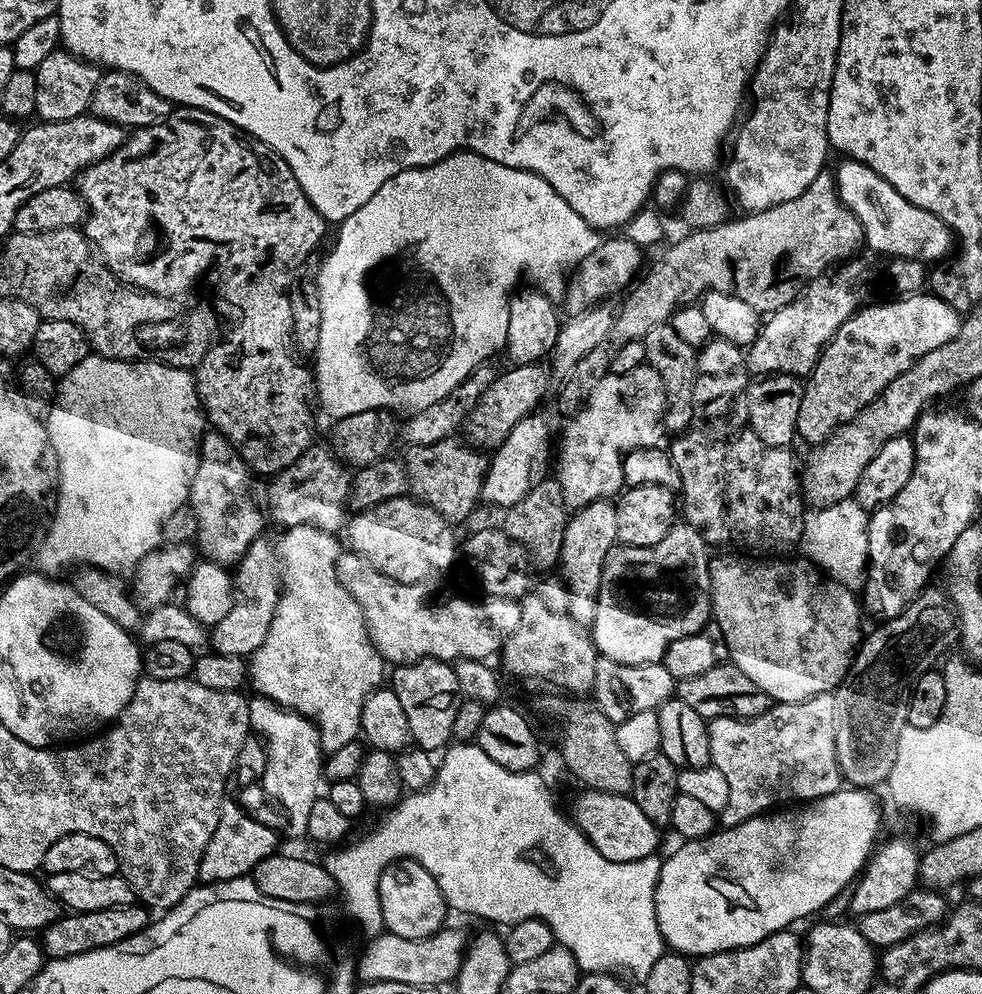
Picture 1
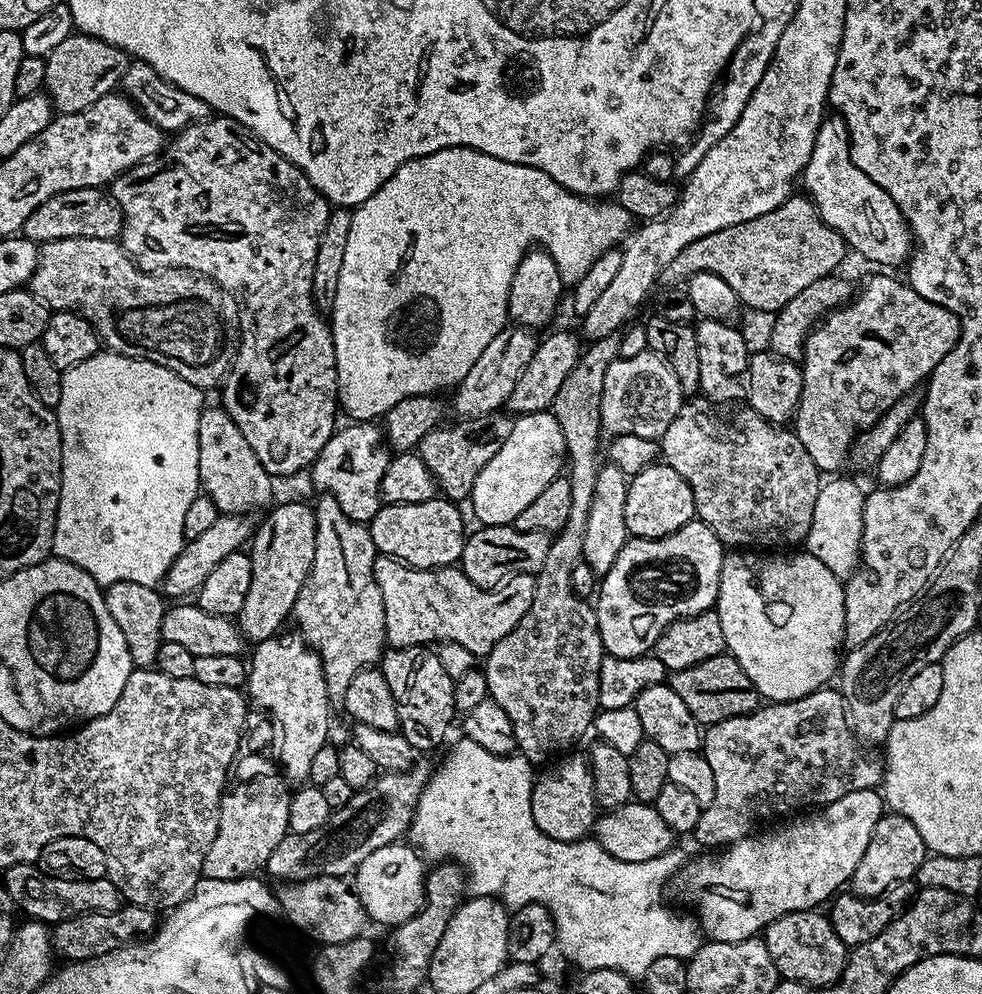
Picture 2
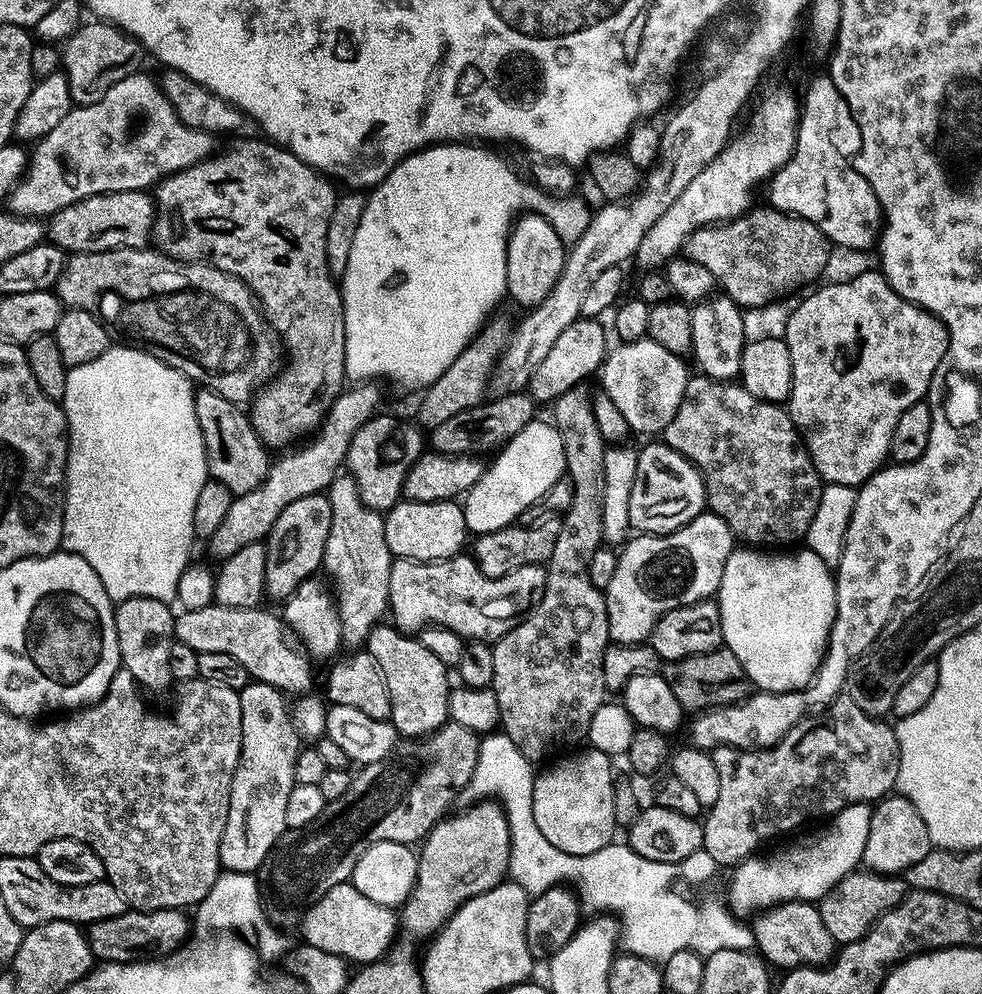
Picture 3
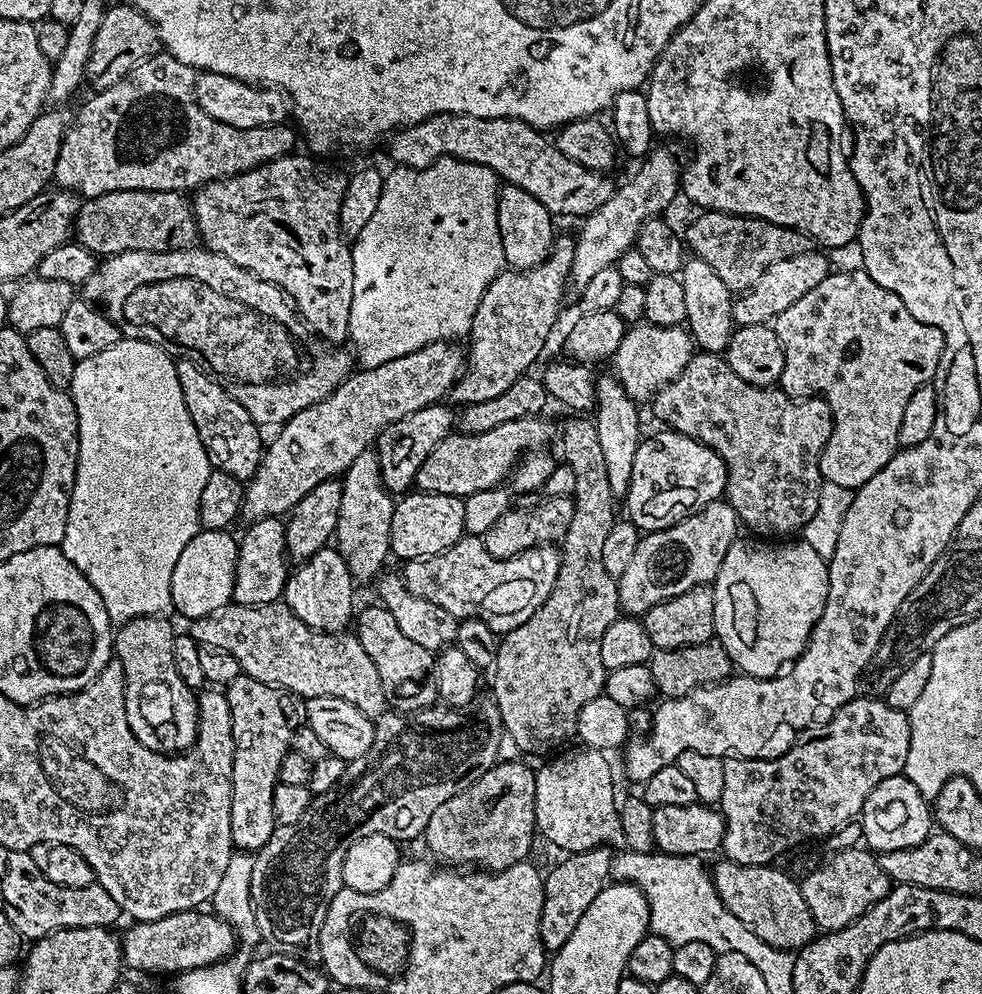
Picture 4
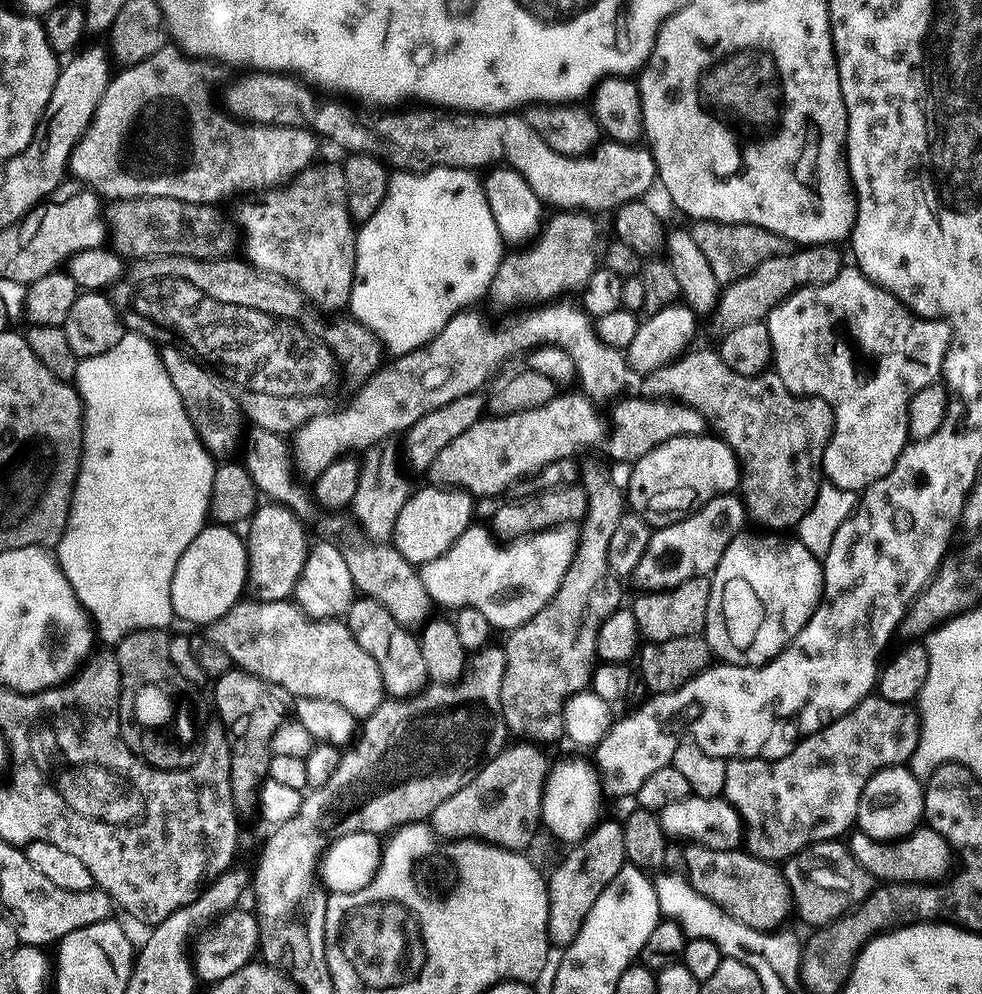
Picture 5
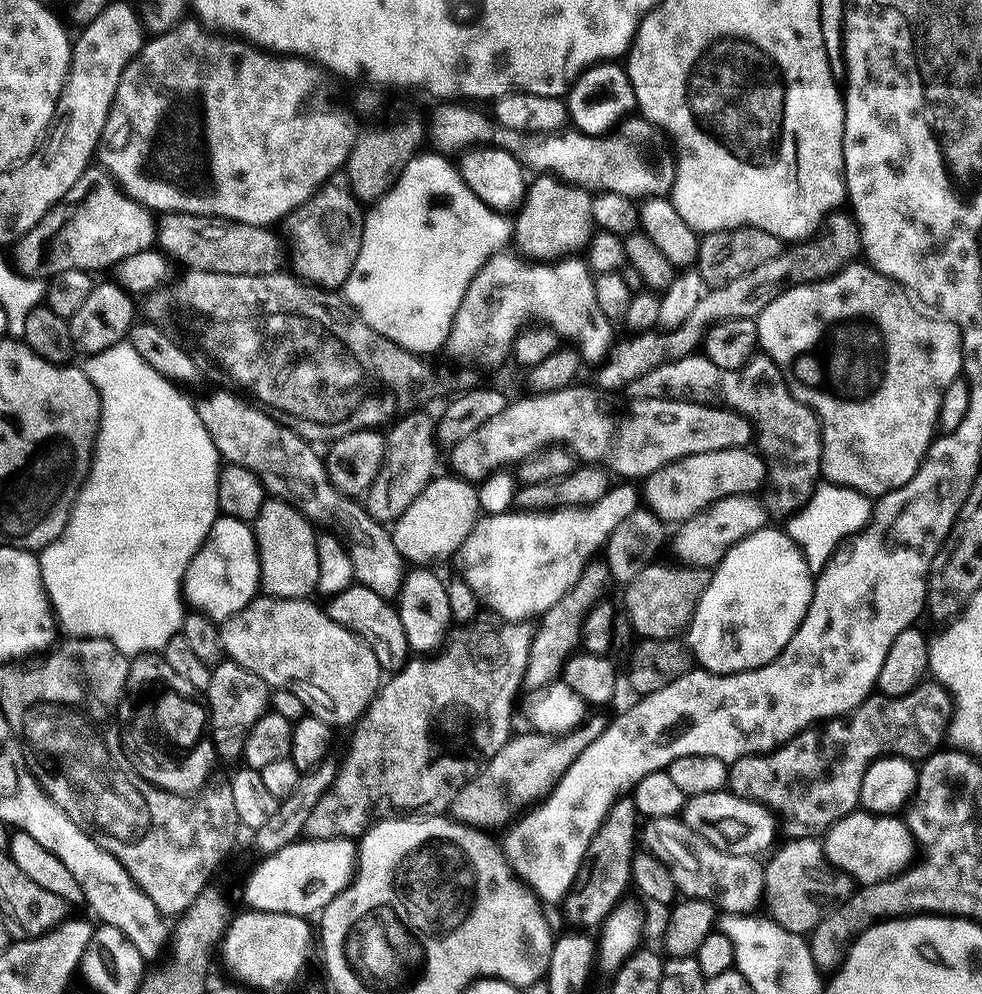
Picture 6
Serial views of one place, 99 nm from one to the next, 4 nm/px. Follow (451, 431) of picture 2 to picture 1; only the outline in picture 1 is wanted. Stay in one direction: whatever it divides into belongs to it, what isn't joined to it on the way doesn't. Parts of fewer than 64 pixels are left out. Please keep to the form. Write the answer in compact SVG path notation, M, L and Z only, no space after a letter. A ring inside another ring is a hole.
M460 438L439 440L433 444L417 444L407 449L408 483L410 492L421 504L442 514L448 523L460 526L472 516L472 511L482 504L484 480L489 470L489 457L471 443L463 444Z

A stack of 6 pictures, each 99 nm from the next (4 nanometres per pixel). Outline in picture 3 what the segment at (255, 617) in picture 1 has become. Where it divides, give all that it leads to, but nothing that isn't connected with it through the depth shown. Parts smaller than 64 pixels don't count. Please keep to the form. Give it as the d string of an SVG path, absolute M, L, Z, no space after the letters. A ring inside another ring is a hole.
M319 492L298 498L298 502L290 502L290 506L278 514L278 522L274 522L266 537L264 590L269 601L285 602L298 590L301 582L321 571L331 521L332 504L327 495Z

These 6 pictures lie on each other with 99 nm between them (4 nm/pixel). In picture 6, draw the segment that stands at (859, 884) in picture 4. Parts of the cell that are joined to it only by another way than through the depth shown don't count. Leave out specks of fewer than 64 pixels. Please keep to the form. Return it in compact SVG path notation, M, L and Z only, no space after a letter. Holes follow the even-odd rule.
M819 839L788 840L778 848L767 857L769 860L764 864L766 908L768 904L772 911L769 912L771 919L786 930L801 934L811 933L831 909L852 895L854 881L824 856L824 846Z

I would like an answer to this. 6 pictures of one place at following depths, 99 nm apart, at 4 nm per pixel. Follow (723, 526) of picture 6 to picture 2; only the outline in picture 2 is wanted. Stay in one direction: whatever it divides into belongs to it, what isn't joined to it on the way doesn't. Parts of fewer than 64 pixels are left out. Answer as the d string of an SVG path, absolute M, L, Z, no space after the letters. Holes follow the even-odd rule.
M693 518L688 524L683 524L677 532L672 532L668 536L659 536L653 540L628 539L622 546L622 550L618 550L618 558L614 558L614 566L610 566L608 573L599 581L598 591L595 593L597 596L596 600L594 599L594 607L596 617L598 618L598 634L602 634L605 653L609 656L617 656L618 658L634 658L635 656L649 655L654 648L653 642L660 637L662 630L666 630L666 626L670 626L675 620L681 620L699 612L709 611L715 605L720 593L720 575L722 574L722 562L725 555L725 545L720 543L720 539L716 537L714 530L710 530L710 526L706 526L699 518Z

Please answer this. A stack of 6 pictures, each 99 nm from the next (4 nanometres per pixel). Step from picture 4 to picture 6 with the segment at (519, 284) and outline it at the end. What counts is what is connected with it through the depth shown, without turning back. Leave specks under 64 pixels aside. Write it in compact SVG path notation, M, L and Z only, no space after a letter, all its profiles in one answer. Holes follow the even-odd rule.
M540 174L526 188L524 203L514 216L512 240L515 251L528 262L555 262L583 253L594 235L593 193L567 184L556 176Z

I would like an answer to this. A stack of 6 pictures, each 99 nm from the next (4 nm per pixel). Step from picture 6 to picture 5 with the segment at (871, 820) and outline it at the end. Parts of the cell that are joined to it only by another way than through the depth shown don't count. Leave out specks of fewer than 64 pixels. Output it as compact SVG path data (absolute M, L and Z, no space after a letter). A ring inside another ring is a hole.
M927 826L916 827L912 833L900 840L871 840L865 832L856 830L847 837L846 847L853 858L872 876L873 881L889 884L927 884L943 881L954 858L948 843Z

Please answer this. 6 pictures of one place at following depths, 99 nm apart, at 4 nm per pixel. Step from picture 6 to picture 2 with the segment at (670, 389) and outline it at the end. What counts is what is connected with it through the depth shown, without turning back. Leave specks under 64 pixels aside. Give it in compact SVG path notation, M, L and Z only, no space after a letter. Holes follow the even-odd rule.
M699 399L680 405L680 413L658 441L663 463L686 478L694 494L696 516L732 550L788 550L803 545L810 522L814 522L814 501L822 483L822 473L814 466L814 458L806 454L806 446L798 442L791 427L772 424L753 408L744 406L733 416L719 416L713 401Z

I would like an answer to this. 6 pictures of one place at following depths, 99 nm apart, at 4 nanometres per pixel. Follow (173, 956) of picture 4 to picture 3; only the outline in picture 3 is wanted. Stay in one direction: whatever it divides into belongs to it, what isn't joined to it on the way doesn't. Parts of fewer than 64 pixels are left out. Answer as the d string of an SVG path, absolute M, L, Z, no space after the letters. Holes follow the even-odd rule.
M163 908L153 912L125 910L118 918L87 925L90 950L97 961L110 964L129 964L135 960L158 960L177 951L189 939L190 920L178 908Z

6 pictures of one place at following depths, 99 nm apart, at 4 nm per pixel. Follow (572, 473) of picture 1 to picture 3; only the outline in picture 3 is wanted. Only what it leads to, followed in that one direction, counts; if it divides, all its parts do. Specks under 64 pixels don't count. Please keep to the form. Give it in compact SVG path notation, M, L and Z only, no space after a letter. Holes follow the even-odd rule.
M647 338L620 342L604 357L604 363L598 373L598 380L604 383L601 384L602 391L610 396L614 406L618 406L618 411L622 413L622 418L626 418L629 429L633 433L656 432L656 434L660 434L670 422L670 418L674 418L674 414L684 397L690 375L690 369L683 364L684 362L681 357L666 350L666 346L658 346L658 342Z

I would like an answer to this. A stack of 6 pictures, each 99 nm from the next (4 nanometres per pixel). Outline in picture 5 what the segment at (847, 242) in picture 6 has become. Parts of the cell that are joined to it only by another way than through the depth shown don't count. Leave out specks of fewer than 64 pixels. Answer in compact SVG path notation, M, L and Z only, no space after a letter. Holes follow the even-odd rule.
M813 244L789 251L762 262L750 274L735 280L721 291L720 300L714 309L714 317L727 330L746 326L746 322L767 321L771 312L788 296L800 288L817 288L826 282L834 282L840 271L846 267L846 256L839 252L836 244Z

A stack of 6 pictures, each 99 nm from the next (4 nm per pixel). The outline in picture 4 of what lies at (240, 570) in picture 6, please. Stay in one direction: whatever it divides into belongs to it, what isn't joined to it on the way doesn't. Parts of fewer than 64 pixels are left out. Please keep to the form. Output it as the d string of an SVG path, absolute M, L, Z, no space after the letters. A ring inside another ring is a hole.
M199 531L190 542L186 542L186 550L178 558L174 566L174 574L170 578L170 594L172 608L191 622L202 618L202 614L214 614L232 599L234 588L234 570L236 569L237 537L231 531L206 532Z

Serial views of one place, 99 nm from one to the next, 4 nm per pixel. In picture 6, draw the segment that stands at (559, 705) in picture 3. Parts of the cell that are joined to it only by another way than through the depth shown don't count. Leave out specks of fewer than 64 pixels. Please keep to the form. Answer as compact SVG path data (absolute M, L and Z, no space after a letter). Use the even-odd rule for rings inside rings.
M589 562L582 570L578 582L574 582L574 586L570 586L570 590L566 590L566 594L562 594L562 598L558 598L558 602L554 602L554 606L550 606L550 610L546 610L539 617L540 625L537 623L532 633L524 671L523 687L525 689L547 688L563 673L564 665L581 647L584 638L584 623L588 620L592 607L605 599L604 591L608 588L608 582L610 583L608 565L604 562L596 563Z

